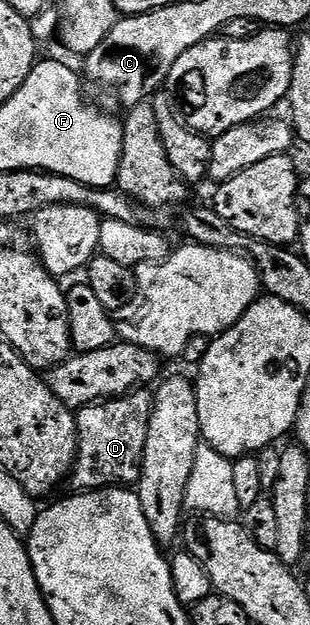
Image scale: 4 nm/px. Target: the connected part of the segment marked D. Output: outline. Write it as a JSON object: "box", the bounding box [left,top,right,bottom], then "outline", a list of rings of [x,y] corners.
{"box":[71,387,154,491],"outline":[[[138,387],[122,397],[110,397],[96,405],[76,410],[77,462],[73,464],[71,482],[77,491],[133,487],[141,480],[141,464],[147,447],[147,431],[153,414],[154,394]]]}

